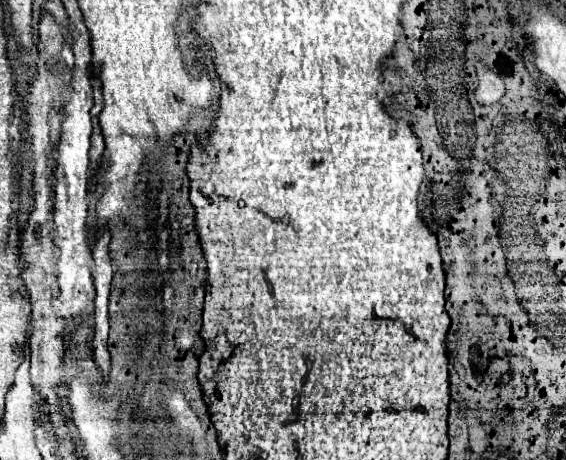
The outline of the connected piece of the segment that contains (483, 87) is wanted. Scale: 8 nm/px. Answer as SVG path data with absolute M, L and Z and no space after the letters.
M478 62L476 64L476 74L478 74L478 88L476 88L476 100L478 104L494 104L504 96L504 82L494 74L486 64Z

